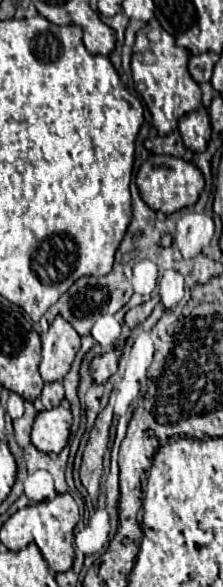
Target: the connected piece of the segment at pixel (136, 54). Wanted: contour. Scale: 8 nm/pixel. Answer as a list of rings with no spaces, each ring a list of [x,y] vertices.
[[[144,26],[136,34],[136,44],[132,52],[132,78],[136,84],[136,92],[142,96],[144,104],[148,106],[152,114],[154,128],[158,130],[160,136],[166,136],[172,130],[176,130],[178,120],[184,114],[200,108],[202,92],[188,72],[190,52],[186,48],[176,46],[176,40],[164,30],[160,32],[158,42],[152,42],[148,38],[148,32],[150,32],[150,26]]]

